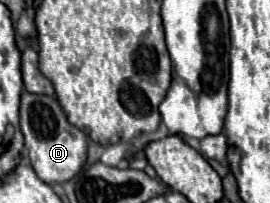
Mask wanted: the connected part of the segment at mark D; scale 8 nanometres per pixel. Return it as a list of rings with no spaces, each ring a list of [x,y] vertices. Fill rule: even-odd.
[[[22,93],[20,127],[24,133],[24,147],[36,175],[46,183],[64,183],[72,179],[86,161],[86,135],[68,123],[56,97]]]

